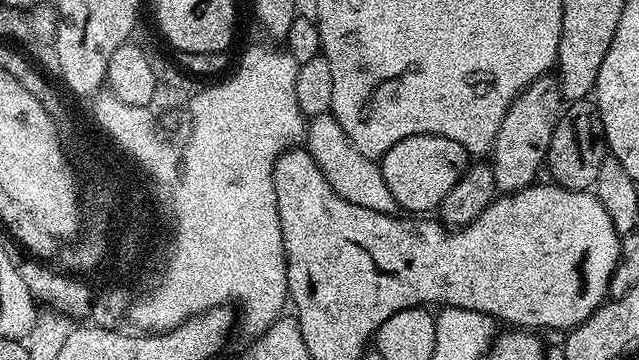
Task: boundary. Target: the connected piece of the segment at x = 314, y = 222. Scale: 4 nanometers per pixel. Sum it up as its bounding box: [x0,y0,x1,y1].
[273,146,619,330]

